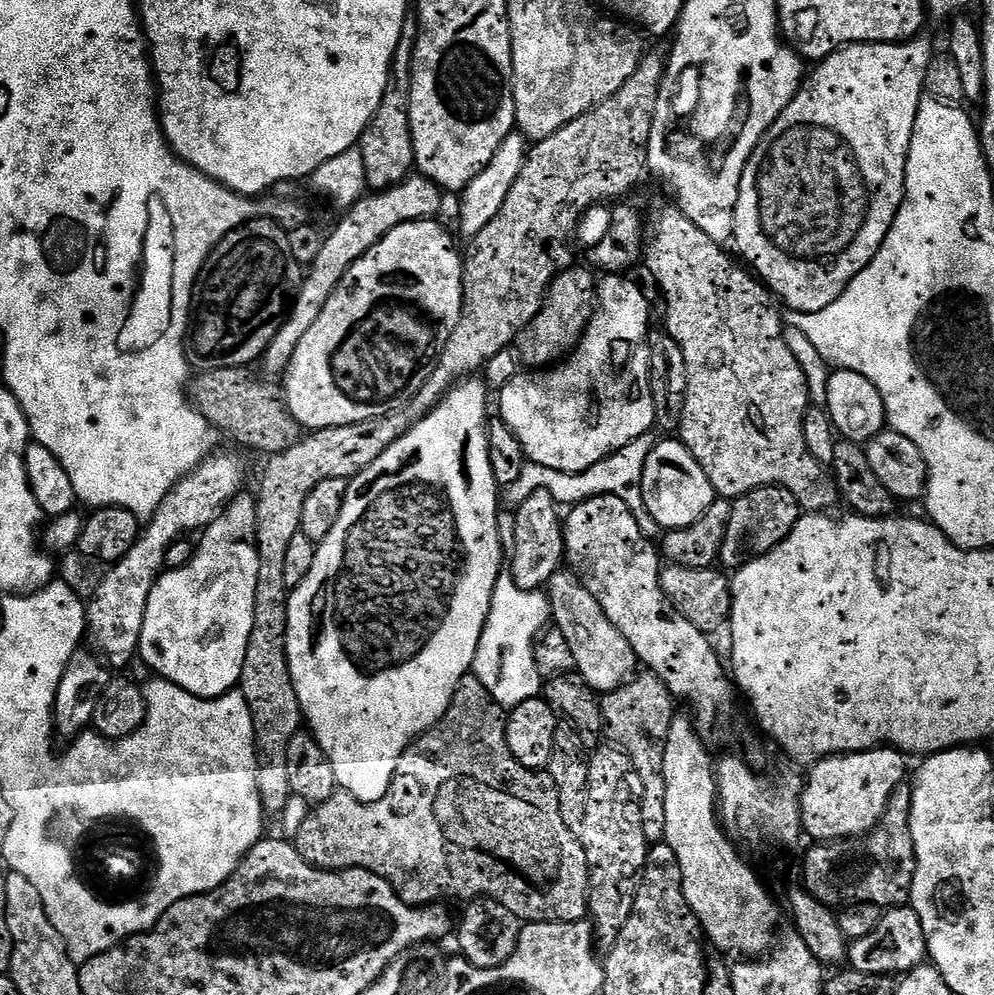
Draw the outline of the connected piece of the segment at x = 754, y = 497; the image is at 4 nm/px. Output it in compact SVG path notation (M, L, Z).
M756 488L745 496L735 497L725 537L721 542L719 563L724 563L725 569L735 570L754 562L754 558L762 558L762 554L774 550L774 546L787 538L790 530L794 530L800 521L801 515L800 503L785 488Z

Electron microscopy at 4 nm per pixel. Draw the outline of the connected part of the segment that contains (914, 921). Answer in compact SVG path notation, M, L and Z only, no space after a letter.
M910 906L889 907L870 934L849 943L846 960L851 971L893 978L921 967L928 960L928 947L918 914Z

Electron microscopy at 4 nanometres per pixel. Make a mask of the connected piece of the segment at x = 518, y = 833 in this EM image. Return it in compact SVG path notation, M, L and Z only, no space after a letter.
M469 674L462 677L444 719L428 732L421 734L402 754L386 794L378 798L378 802L362 802L354 798L354 794L337 790L326 802L315 805L309 811L306 822L302 822L302 830L298 830L294 841L298 854L302 854L307 864L313 864L316 868L325 868L327 872L361 868L378 874L378 878L385 880L400 895L402 902L413 906L432 906L443 901L440 900L443 896L453 896L456 900L464 900L463 902L487 898L502 902L502 906L506 906L506 910L510 910L510 914L517 916L521 922L581 923L588 916L588 863L584 845L578 839L577 833L563 822L559 809L558 790L547 771L522 766L514 758L514 754L510 754L510 746L506 742L507 725L506 710L492 697L490 690L486 690L486 686L478 682L476 675Z

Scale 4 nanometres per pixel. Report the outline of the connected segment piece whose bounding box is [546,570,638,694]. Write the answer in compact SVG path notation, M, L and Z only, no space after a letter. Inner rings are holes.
M561 570L554 573L548 579L546 595L548 603L552 605L551 623L558 630L562 630L562 634L566 634L566 640L570 644L571 653L574 654L576 662L575 671L595 693L603 694L618 690L627 680L631 680L633 676L637 675L638 661L630 642L626 642L626 638L622 638L622 634L614 626L614 622L610 622L606 618L602 606L598 606L598 598L594 598L594 594L590 594L590 590L586 590L586 586L579 580L575 572Z

